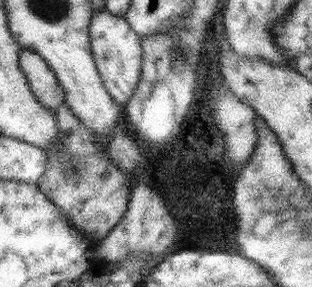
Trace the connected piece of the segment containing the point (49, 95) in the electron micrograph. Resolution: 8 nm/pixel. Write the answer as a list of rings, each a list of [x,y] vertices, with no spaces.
[[[21,49],[18,53],[19,65],[27,75],[31,91],[37,95],[41,104],[56,111],[65,100],[65,91],[59,85],[55,71],[49,67],[43,56],[31,49]]]

